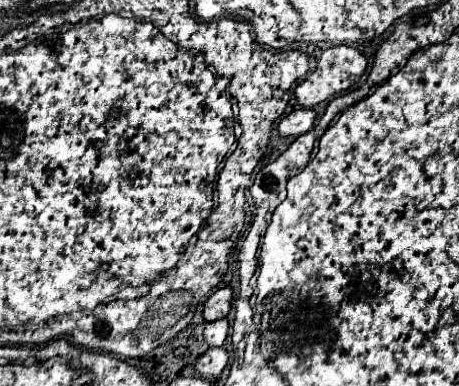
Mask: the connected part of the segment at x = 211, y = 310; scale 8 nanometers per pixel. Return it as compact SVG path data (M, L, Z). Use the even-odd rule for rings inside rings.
M223 287L223 289L217 289L205 303L205 309L203 309L203 315L209 317L207 321L215 321L215 319L221 319L221 317L227 317L229 309L231 309L231 299L233 299L233 289L231 287Z

